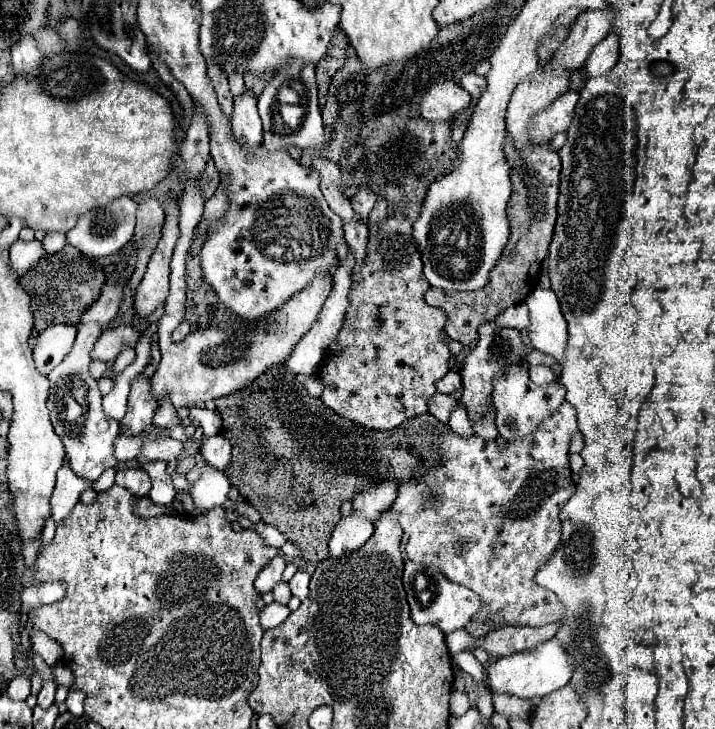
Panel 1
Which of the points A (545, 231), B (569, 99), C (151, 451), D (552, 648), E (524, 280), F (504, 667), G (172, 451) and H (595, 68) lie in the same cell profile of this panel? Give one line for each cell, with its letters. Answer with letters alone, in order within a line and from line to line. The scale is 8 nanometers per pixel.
A E
B
C G
D F
H

